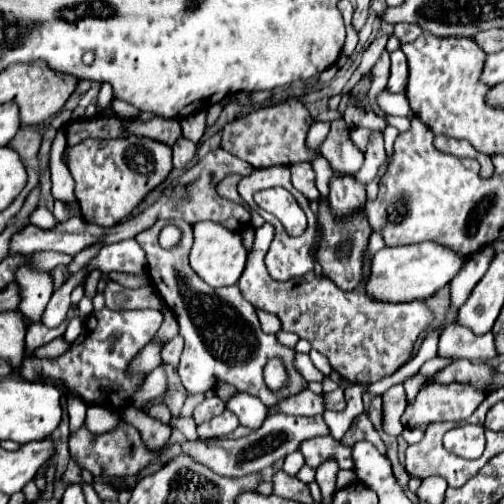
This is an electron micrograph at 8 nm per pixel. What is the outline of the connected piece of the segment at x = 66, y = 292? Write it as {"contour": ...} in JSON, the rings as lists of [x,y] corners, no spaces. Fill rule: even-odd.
{"contour":[[[84,268],[82,272],[78,274],[72,274],[62,288],[58,288],[54,294],[52,294],[52,300],[48,302],[48,308],[44,310],[42,314],[42,324],[46,324],[48,328],[56,328],[68,314],[70,310],[70,292],[76,284],[82,284],[82,278],[88,274],[88,268]]]}

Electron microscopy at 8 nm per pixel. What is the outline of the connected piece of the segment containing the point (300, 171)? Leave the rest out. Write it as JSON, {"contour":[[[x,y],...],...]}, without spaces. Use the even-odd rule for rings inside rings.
{"contour":[[[298,162],[298,164],[292,164],[292,184],[298,192],[302,192],[308,200],[318,200],[320,198],[320,192],[316,188],[316,174],[312,170],[312,164],[310,162]]]}

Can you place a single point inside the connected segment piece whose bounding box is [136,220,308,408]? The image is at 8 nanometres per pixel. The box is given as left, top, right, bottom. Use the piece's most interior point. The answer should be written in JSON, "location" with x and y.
{"location":[224,342]}

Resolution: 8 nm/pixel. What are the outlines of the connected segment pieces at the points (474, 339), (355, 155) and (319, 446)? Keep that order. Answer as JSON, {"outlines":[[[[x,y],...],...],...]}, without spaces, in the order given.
{"outlines":[[[[452,324],[448,326],[438,344],[438,356],[450,356],[450,358],[466,358],[470,362],[474,360],[492,360],[498,356],[494,346],[492,332],[486,332],[482,336],[474,334],[470,328]]],[[[334,120],[328,138],[320,146],[320,154],[338,174],[356,174],[364,164],[364,154],[350,142],[344,120]]],[[[322,436],[322,438],[308,440],[306,444],[302,444],[300,452],[304,454],[306,464],[310,468],[318,468],[326,460],[336,460],[338,466],[346,468],[346,470],[354,468],[352,446],[344,446],[340,440],[334,440],[332,436]]]]}

